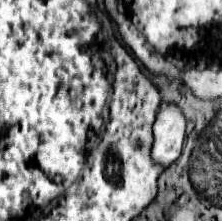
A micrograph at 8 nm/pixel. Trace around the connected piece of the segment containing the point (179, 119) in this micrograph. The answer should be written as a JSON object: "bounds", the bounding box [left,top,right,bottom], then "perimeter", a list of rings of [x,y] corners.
{"bounds":[151,103,187,167],"perimeter":[[[175,103],[161,105],[153,125],[153,135],[155,135],[155,143],[151,149],[153,161],[169,167],[181,155],[185,127],[187,127],[187,119]]]}

